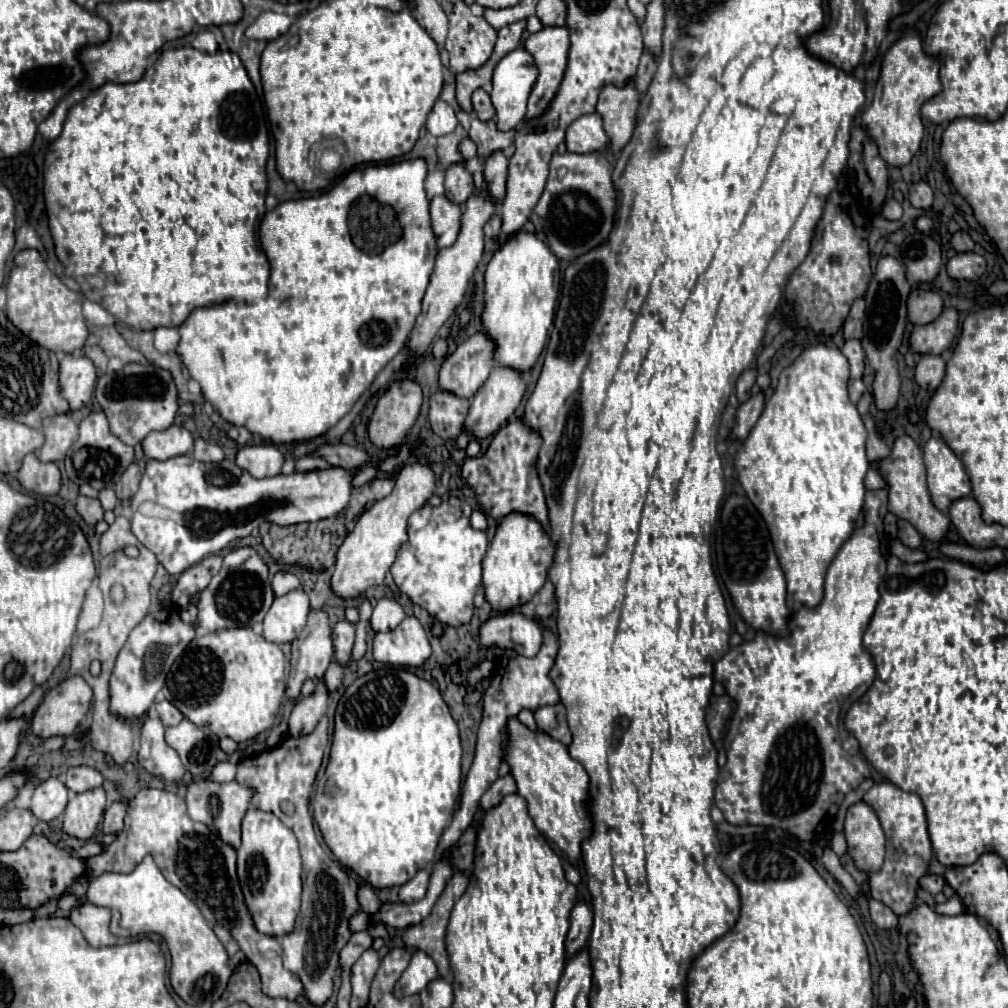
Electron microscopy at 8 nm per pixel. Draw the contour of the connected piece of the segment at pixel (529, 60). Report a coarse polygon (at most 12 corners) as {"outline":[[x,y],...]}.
{"outline":[[523,46],[493,70],[491,100],[499,128],[525,118],[539,76]]}

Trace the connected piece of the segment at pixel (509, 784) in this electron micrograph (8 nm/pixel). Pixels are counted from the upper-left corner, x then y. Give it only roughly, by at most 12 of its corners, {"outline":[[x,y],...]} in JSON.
{"outline":[[511,774],[497,778],[483,794],[481,810],[497,806],[505,796],[515,794]]}

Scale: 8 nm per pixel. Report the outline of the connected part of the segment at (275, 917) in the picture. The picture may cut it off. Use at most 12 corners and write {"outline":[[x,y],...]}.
{"outline":[[249,808],[237,876],[255,928],[293,932],[301,902],[295,834]]}

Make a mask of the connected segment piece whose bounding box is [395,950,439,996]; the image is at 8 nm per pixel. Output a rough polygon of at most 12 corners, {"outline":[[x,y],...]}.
{"outline":[[413,952],[395,992],[419,994],[439,976],[433,958]]}

